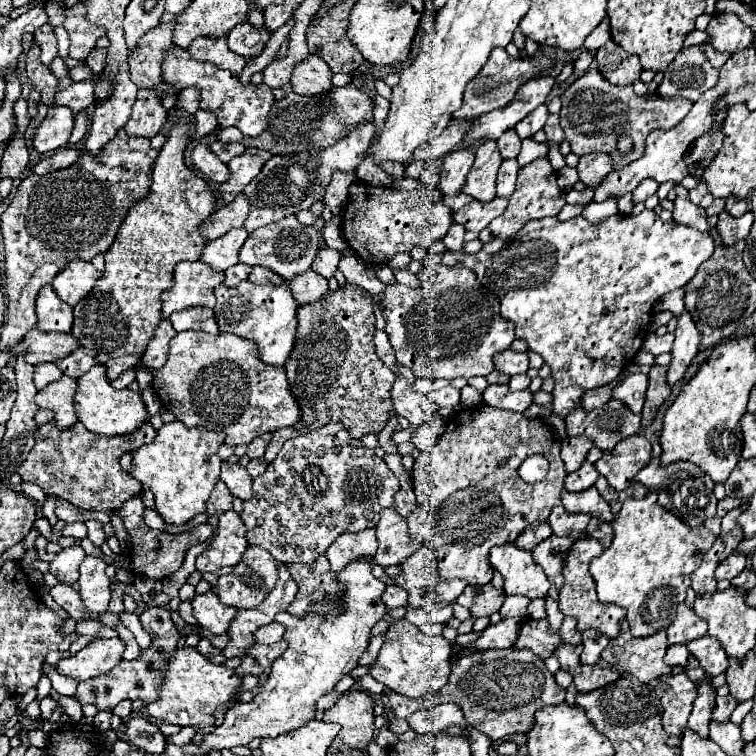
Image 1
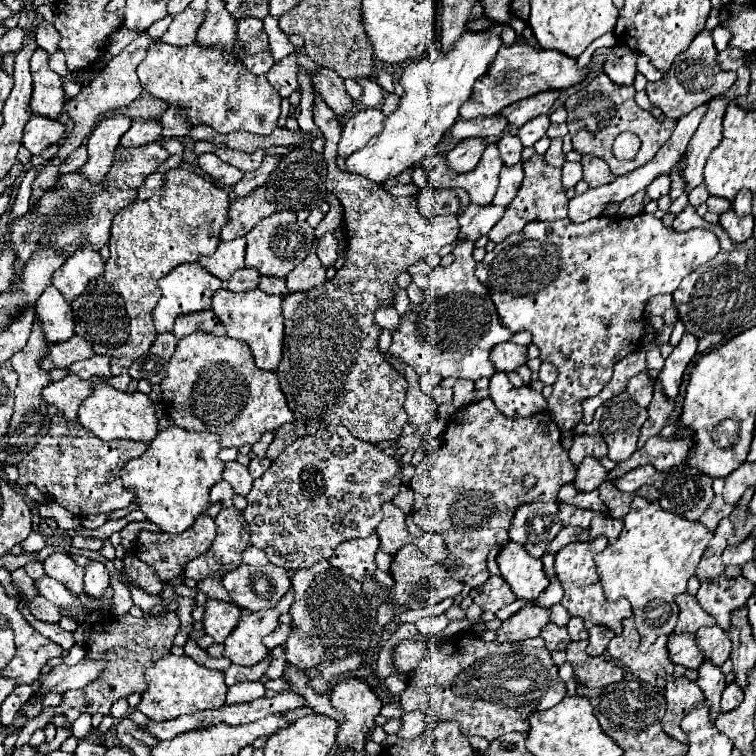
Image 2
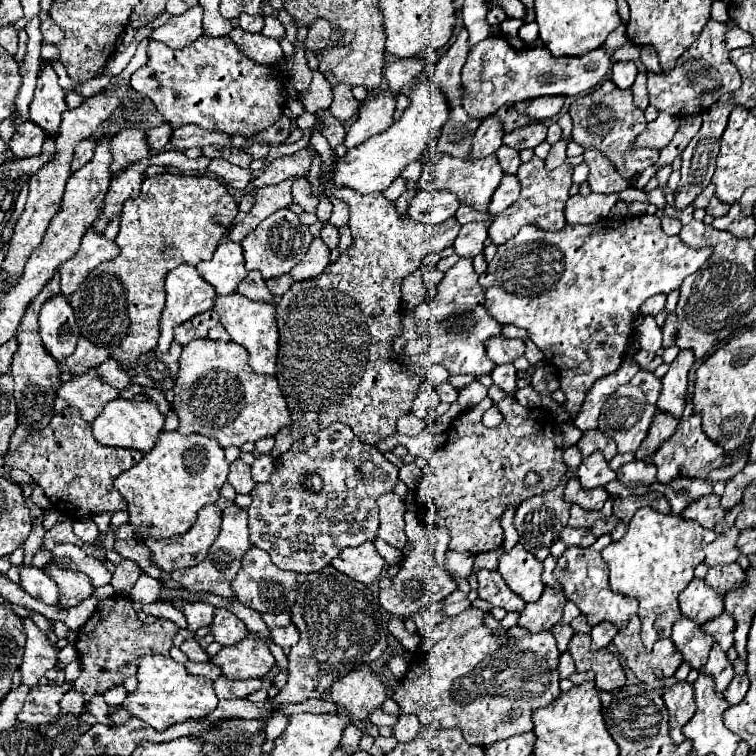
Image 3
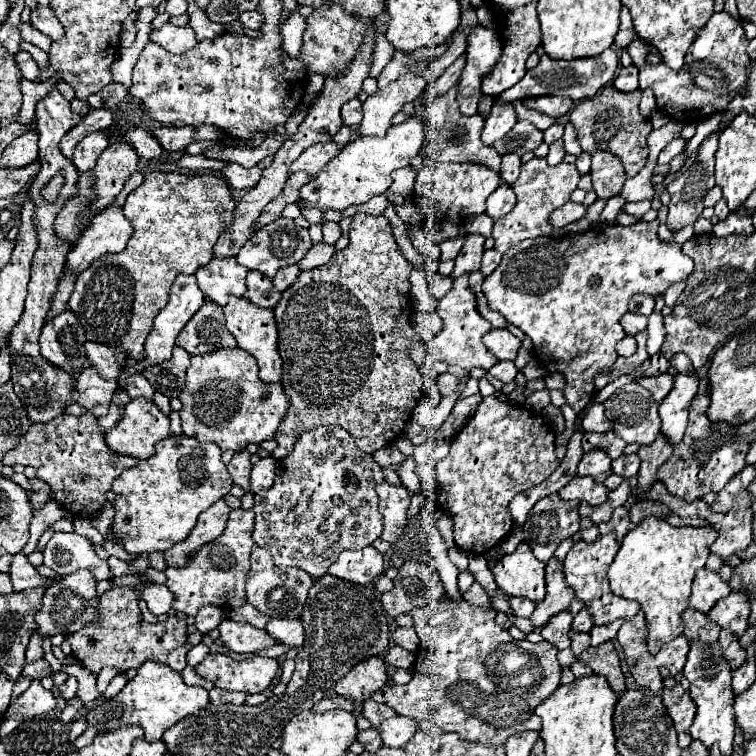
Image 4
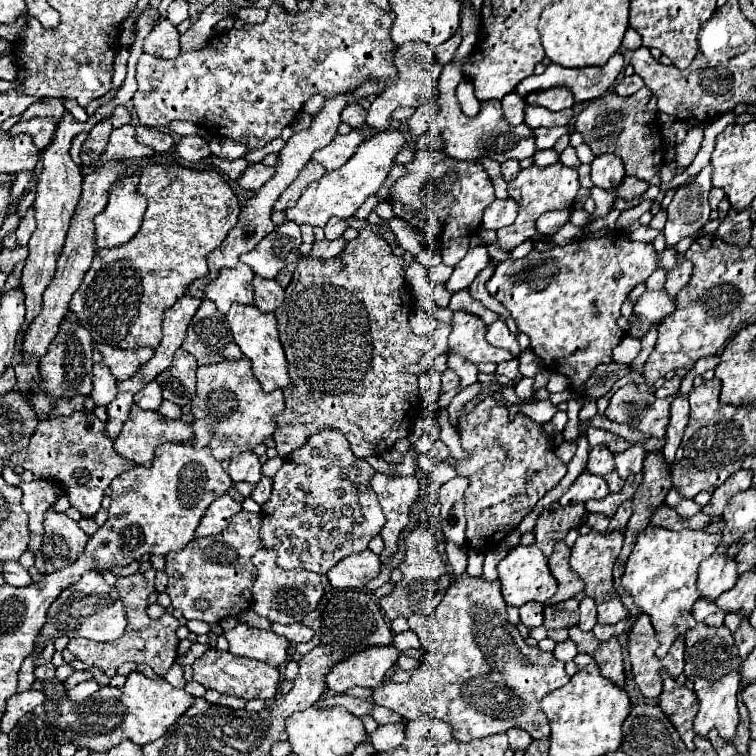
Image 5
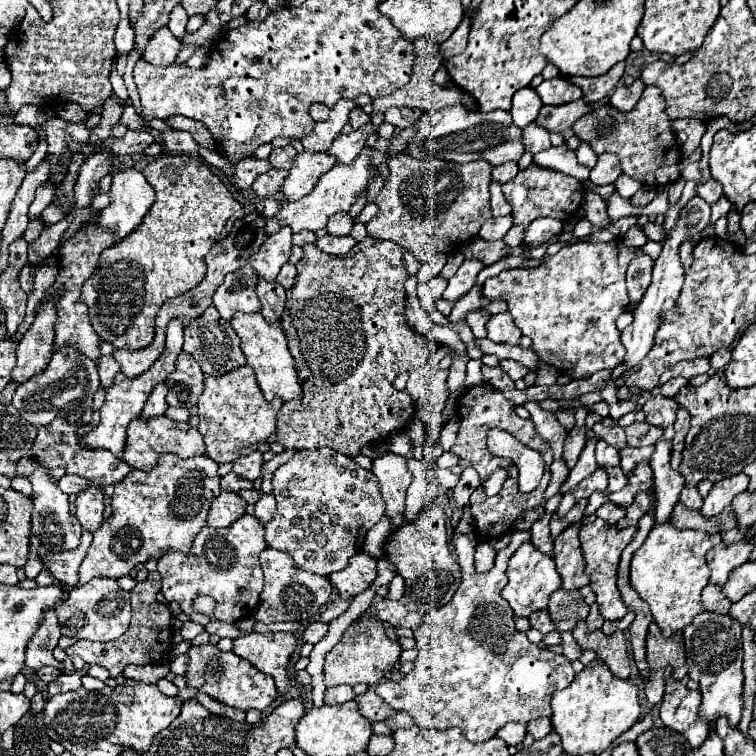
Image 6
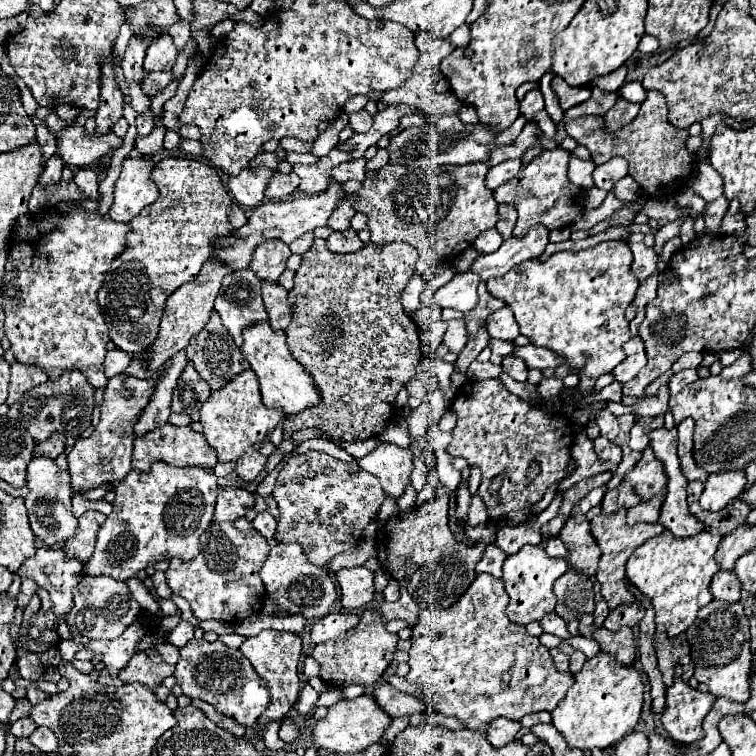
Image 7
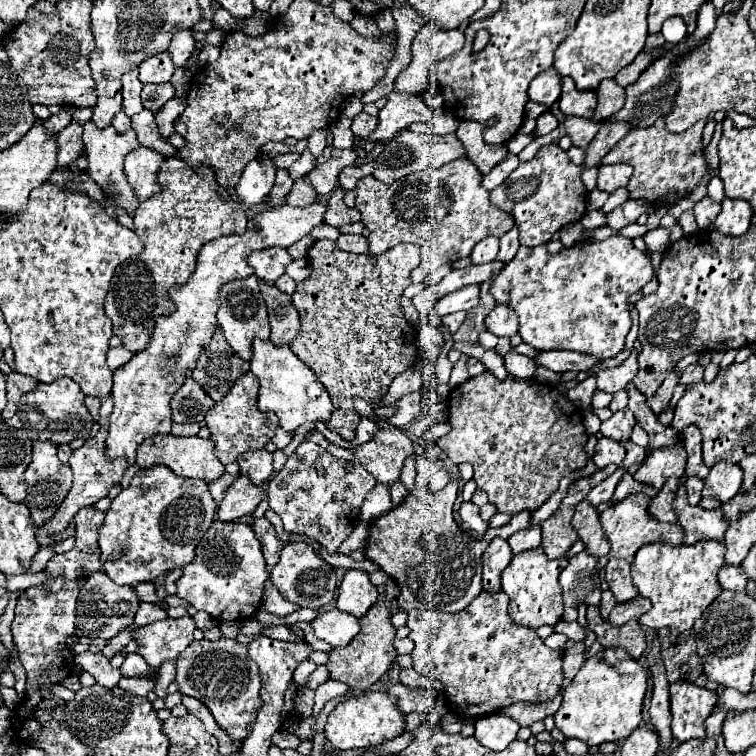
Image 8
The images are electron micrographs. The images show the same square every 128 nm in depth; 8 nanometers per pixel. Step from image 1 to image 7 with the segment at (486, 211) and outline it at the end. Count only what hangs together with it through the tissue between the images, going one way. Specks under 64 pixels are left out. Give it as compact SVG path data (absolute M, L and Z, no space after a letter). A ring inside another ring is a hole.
M464 272L464 274L456 274L448 284L444 284L438 294L436 294L436 304L440 308L454 308L454 310L460 310L460 312L470 312L472 308L476 308L478 304L478 288L480 284L480 276L478 274L472 274L472 272Z

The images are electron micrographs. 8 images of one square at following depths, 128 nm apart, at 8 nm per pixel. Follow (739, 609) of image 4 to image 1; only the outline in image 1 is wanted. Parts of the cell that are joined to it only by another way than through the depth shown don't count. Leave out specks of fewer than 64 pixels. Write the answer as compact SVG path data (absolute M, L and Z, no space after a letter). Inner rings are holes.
M706 634L706 636L698 638L698 640L692 640L688 644L688 650L698 658L700 666L704 668L704 672L708 676L718 676L718 674L726 672L728 656L726 656L722 644L716 638Z

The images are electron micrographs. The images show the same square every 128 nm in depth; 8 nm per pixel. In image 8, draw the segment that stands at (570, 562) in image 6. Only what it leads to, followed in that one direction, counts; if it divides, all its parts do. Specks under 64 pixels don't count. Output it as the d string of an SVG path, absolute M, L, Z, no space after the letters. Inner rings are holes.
M582 500L576 508L576 514L572 518L572 526L576 528L580 540L586 544L586 552L602 558L610 552L608 538L604 536L604 530L600 526L600 514L596 506L592 506L588 500Z

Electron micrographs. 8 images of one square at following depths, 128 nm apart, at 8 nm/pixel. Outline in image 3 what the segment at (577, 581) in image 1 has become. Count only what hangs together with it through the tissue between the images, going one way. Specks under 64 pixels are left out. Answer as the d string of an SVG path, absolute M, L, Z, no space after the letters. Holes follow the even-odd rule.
M604 534L596 540L596 544L588 546L588 548L580 548L580 546L570 546L556 564L554 570L554 578L562 584L564 594L570 602L574 602L580 612L588 618L590 626L596 626L600 622L612 622L618 628L624 628L628 624L628 620L638 612L638 600L624 596L624 594L614 594L608 586L608 566L604 564L600 552L604 546L608 546L612 542L610 534Z

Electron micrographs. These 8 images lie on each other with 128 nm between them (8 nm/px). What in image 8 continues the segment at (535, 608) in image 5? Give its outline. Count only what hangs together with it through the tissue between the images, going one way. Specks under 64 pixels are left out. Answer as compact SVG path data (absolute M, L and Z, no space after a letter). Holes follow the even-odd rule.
M560 620L554 626L554 630L560 632L560 634L566 634L568 638L572 638L576 642L584 642L586 640L586 630L578 622L564 622L564 620Z

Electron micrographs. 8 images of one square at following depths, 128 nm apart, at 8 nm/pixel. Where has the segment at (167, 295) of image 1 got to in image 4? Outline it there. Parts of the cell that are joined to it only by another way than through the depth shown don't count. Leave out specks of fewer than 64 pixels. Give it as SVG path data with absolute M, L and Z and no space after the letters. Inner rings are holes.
M178 276L176 282L172 284L170 300L168 300L168 304L160 310L160 314L156 316L154 328L152 328L152 332L150 332L150 336L148 336L148 342L144 344L144 348L146 348L146 358L140 360L140 362L130 364L128 368L124 368L124 372L120 374L118 390L116 390L116 392L120 392L120 390L126 388L126 378L128 378L128 376L140 374L140 372L144 372L146 368L156 366L156 364L162 364L164 360L168 360L168 358L172 356L172 348L174 348L174 344L176 344L176 336L182 332L182 328L186 326L186 322L188 322L188 320L200 310L200 306L206 304L206 302L208 302L208 296L204 296L204 292L198 288L198 282L196 282L194 276Z

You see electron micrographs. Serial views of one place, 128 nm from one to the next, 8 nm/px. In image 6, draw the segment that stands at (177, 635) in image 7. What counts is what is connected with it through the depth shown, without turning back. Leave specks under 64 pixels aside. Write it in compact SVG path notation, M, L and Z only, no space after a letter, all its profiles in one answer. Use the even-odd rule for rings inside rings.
M184 622L182 628L180 628L180 632L182 632L184 640L194 640L200 632L204 632L204 628L200 624L196 624L196 622Z

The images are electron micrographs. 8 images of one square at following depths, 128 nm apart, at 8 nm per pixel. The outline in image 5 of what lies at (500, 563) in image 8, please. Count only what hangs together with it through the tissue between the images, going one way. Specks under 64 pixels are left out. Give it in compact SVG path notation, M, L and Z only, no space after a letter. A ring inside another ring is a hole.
M468 550L468 574L470 576L482 576L482 562L484 562L484 554Z

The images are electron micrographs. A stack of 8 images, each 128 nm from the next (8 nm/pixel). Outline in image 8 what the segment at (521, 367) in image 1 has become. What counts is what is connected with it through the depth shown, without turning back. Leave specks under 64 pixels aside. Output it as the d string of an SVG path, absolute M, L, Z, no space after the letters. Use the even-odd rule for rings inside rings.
M498 304L488 316L486 316L486 328L496 336L514 336L518 332L518 316L510 306Z

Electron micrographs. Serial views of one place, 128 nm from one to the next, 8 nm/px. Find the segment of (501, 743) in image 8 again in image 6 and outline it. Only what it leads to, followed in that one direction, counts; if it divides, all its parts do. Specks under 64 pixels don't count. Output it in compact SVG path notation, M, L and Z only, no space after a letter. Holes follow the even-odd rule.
M508 722L504 724L504 728L500 728L496 732L498 738L506 740L508 746L518 746L524 742L524 736L526 736L526 726L524 724L516 724L516 722Z

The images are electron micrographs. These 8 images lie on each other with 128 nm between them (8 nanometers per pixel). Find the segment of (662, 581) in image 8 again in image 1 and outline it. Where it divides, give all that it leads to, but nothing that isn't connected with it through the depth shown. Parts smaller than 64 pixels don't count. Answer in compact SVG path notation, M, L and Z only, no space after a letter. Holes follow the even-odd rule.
M648 492L646 498L634 500L626 498L622 510L612 520L614 540L608 550L590 562L590 574L594 576L598 588L598 600L606 604L618 604L628 610L630 632L636 638L646 638L660 630L666 630L676 610L644 610L648 594L656 588L674 588L680 602L690 586L690 574L700 566L702 556L712 548L716 536L704 526L688 528L672 512L664 510L656 502L656 492Z

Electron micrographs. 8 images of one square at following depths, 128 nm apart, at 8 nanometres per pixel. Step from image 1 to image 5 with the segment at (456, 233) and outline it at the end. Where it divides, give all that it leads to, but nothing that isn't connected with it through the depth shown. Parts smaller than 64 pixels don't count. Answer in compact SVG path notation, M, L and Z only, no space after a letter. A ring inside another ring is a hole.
M454 312L454 324L452 324L448 350L454 354L462 354L474 364L480 364L480 362L500 364L500 362L516 358L508 350L490 346L486 342L486 334L482 332L482 320L466 312Z

